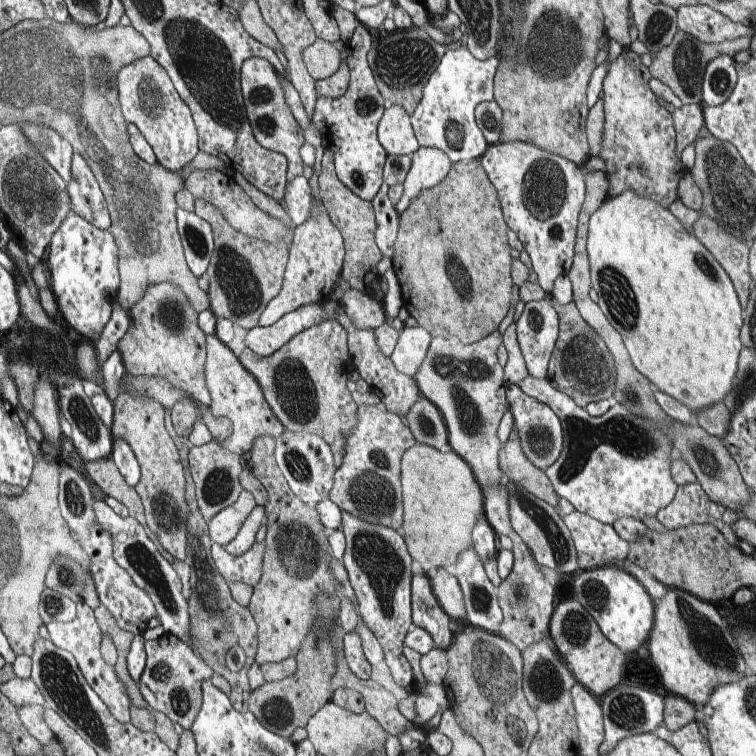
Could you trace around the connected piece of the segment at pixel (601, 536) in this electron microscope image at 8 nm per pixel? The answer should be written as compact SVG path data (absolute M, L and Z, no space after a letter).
M576 510L562 517L577 550L579 571L604 565L620 566L628 560L629 542L614 530L613 525Z

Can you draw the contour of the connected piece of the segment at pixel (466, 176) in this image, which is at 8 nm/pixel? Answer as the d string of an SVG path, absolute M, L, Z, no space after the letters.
M470 159L452 163L448 174L439 182L438 185L429 189L424 189L417 194L417 197L408 205L406 210L399 213L399 231L394 243L393 269L402 290L403 306L410 316L416 318L418 324L424 327L433 337L456 338L460 342L471 345L482 340L490 333L499 330L498 324L506 318L506 312L510 310L512 302L512 277L510 270L512 266L512 248L508 244L508 230L506 221L501 209L499 196L493 181L486 174L485 167L482 166L480 159Z

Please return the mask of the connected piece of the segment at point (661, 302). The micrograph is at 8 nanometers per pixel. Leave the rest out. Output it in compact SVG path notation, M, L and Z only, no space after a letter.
M627 190L618 194L617 197L608 196L589 218L589 233L587 236L587 255L589 258L589 269L591 274L592 288L599 296L598 306L610 321L610 324L620 333L624 346L629 352L634 366L654 384L658 389L680 401L693 412L705 409L707 406L717 404L726 398L734 382L736 372L736 360L741 354L742 343L740 328L742 328L742 308L734 292L733 282L720 263L712 256L712 253L702 244L702 241L693 233L688 231L680 220L670 212L662 203L654 199L639 195L637 192Z

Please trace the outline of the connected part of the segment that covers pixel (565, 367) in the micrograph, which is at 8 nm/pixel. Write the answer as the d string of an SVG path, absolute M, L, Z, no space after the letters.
M561 308L559 314L561 338L554 349L547 379L559 391L570 395L582 408L604 398L612 400L617 370L604 339L584 320L577 308Z

